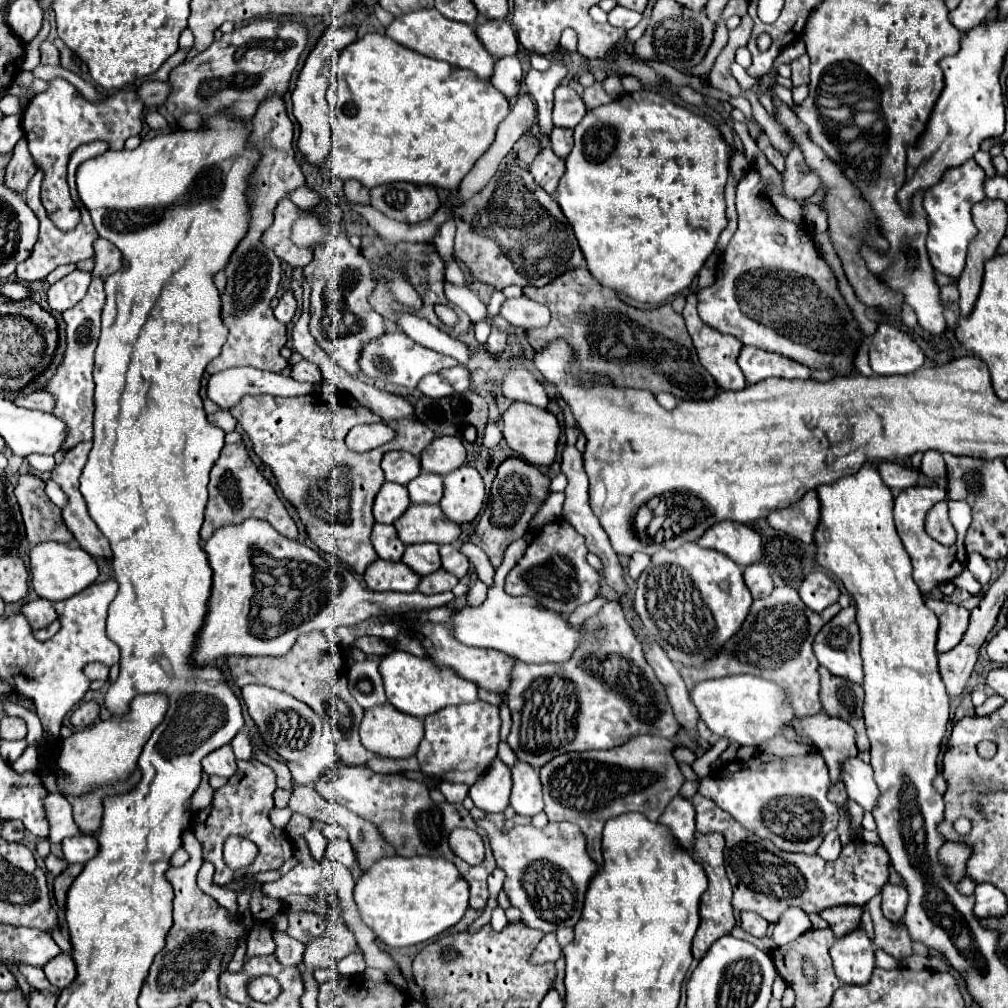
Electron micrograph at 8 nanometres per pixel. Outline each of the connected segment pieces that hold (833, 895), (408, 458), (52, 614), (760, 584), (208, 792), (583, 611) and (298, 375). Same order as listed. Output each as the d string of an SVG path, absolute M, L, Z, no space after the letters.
M696 793L692 797L696 811L696 831L720 831L726 837L726 873L734 891L732 907L736 911L754 911L768 923L776 923L786 907L800 907L806 913L820 913L822 909L836 905L860 905L864 907L886 883L888 883L888 853L882 845L852 839L842 847L836 861L826 863L818 855L788 853L772 845L772 841L754 835L744 829L730 813L724 813L714 801Z
M388 451L382 459L382 469L386 473L386 481L408 485L420 473L420 461L408 451Z
M36 599L36 601L24 603L22 605L22 615L28 619L32 629L48 627L56 619L56 611L54 611L52 603L48 603L44 599Z
M756 563L756 565L748 565L744 569L744 581L746 581L746 587L750 589L752 597L754 599L764 599L772 593L774 585L772 585L772 577L768 573L768 569L762 565L762 563Z
M204 775L204 777L202 777L200 787L198 787L198 789L196 789L196 793L192 795L192 801L190 801L192 811L196 813L196 811L206 809L206 807L212 803L212 797L214 797L214 789L212 789L212 787L210 787L210 783L208 783L208 775Z
M596 597L590 603L578 606L568 617L568 622L573 627L579 627L586 619L598 613L605 603L607 603L606 598Z
M302 359L302 361L298 361L298 363L292 367L290 377L296 379L296 381L300 381L300 383L316 383L316 381L322 379L322 373L320 373L320 369L316 369L314 363Z

